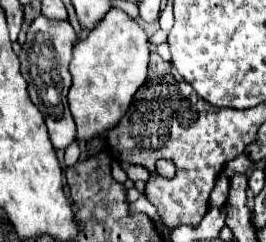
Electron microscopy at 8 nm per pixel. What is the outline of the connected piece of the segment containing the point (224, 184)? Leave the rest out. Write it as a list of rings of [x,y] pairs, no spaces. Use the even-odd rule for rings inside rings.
[[[222,174],[218,180],[216,180],[216,186],[210,194],[210,208],[220,208],[226,204],[226,198],[228,198],[228,178]]]

